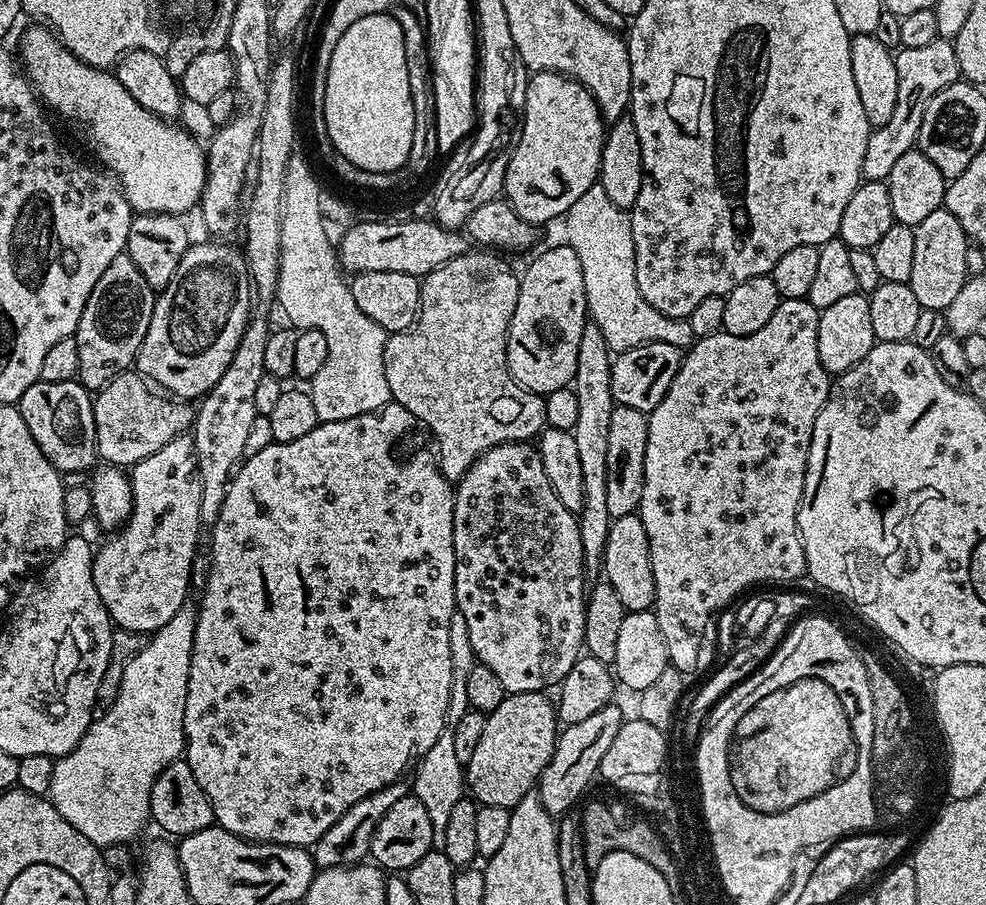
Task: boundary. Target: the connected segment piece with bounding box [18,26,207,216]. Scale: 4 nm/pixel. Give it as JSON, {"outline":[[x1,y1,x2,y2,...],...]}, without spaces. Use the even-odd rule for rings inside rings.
{"outline":[[32,27,36,28,25,30,18,51,24,75,53,113,73,120,88,135,100,155,99,163,118,177,133,213,165,212,180,216,192,207,195,209,207,178,202,144,200,148,190,133,140,106,111,71,92,68,79,60,51,28]]}

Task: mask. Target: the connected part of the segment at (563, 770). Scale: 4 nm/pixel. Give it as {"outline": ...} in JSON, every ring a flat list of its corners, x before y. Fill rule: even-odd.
{"outline":[[613,702,602,706,602,710,590,714,590,718,567,725,557,735,554,754,542,770,538,781,540,800,553,818,559,818,564,813,573,811,581,803,580,795,587,790,588,783,592,779,594,781,597,779,602,757,606,754,610,742,614,742,618,730,624,725,626,719,626,713,619,708,618,704]]}

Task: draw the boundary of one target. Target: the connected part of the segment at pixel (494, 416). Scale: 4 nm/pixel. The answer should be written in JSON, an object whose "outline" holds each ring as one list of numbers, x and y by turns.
{"outline":[[469,250,463,252,458,258,438,266,433,272,423,277,420,286,420,314,415,324,404,332,393,332,389,335,384,347,384,365,386,366,386,382,390,382,390,394,395,403,406,406,410,410,413,421,425,424,432,431,432,436,436,439,434,455,440,465,440,473,449,482,459,482,470,470,470,466,486,450,490,450,499,444,514,444,517,442,528,442,539,437,546,427,544,417,545,397,539,396,537,392,528,392,510,374,508,369,508,323,510,318,514,318,514,306,518,306,518,290,520,289,520,276,506,261,503,255,492,250]]}

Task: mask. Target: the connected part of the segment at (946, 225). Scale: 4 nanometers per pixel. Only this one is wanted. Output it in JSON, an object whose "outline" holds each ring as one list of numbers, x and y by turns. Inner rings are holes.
{"outline":[[943,206,914,227,914,263,907,284,910,290,914,290,914,298,918,298,921,308,943,312,968,281,966,250,970,241,962,230,962,222,958,222,958,218,954,218,954,214]]}

